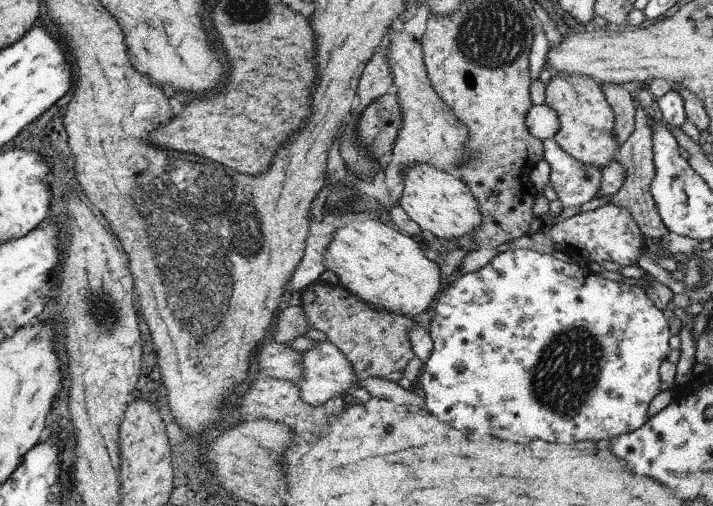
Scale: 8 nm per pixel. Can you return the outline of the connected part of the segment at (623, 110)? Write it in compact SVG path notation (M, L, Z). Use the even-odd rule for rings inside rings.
M604 84L603 93L613 112L613 137L621 146L632 134L635 125L635 104L631 94L616 84Z

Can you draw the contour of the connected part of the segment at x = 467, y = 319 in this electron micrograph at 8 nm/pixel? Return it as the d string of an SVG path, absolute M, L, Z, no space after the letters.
M531 249L501 250L486 266L459 276L446 283L432 305L433 316L429 334L433 342L430 357L424 359L424 372L418 383L424 392L424 406L440 422L457 429L472 429L483 434L492 434L502 440L548 440L558 444L574 444L580 440L610 440L639 429L649 421L648 406L660 390L660 365L670 354L668 340L672 336L668 317L658 310L647 297L645 290L624 281L611 281L587 271L584 265L573 260L563 261L554 255L541 254Z

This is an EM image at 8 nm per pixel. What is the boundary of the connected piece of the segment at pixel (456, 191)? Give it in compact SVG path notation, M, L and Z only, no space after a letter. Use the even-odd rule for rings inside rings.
M424 163L407 167L403 171L403 193L397 204L421 228L427 237L438 237L456 242L456 238L472 235L481 225L483 216L476 197L469 186L446 171Z

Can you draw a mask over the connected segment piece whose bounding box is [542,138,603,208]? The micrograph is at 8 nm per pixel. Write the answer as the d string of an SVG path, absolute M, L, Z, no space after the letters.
M553 138L542 142L545 150L543 160L551 168L549 182L564 208L582 206L598 196L603 175L601 168L577 161L565 153Z

